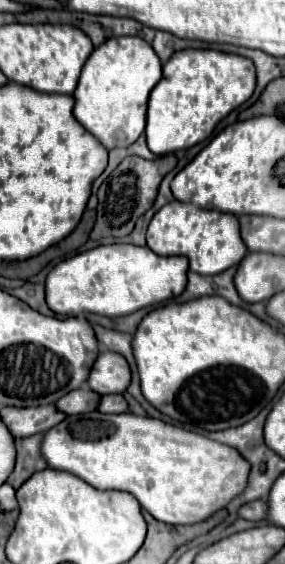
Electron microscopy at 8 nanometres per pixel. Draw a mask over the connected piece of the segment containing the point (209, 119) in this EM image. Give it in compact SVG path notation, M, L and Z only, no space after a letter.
M184 49L170 57L164 75L150 93L146 137L154 155L166 155L194 147L208 139L214 127L254 93L254 63L234 53L214 49Z

